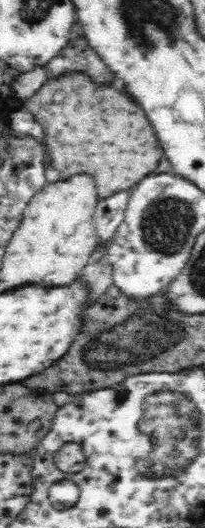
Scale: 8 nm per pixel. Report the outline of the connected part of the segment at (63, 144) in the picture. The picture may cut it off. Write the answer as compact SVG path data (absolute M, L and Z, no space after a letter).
M67 70L46 79L24 100L23 108L43 127L45 153L60 176L93 174L101 198L119 188L133 187L147 171L154 171L162 157L141 107L124 90L119 91L113 81L101 83L85 70Z

